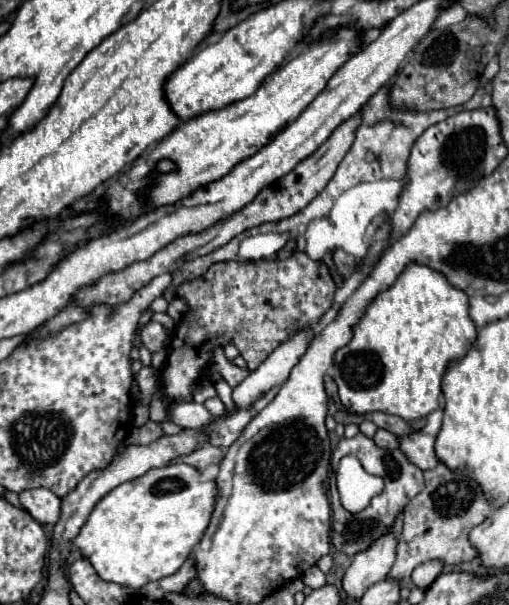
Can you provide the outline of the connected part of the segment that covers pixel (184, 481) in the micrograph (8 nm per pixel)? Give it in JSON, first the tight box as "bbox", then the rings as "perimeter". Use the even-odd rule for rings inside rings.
{"bbox":[73,463,215,589],"perimeter":[[[171,463],[167,467],[151,469],[143,477],[121,483],[113,491],[109,491],[91,511],[87,523],[73,539],[73,545],[81,549],[83,557],[91,561],[97,575],[103,581],[127,585],[133,589],[143,587],[149,581],[157,581],[173,575],[183,561],[191,555],[195,543],[201,539],[203,531],[209,525],[213,505],[215,505],[215,483],[199,481],[199,471],[185,463]]]}

